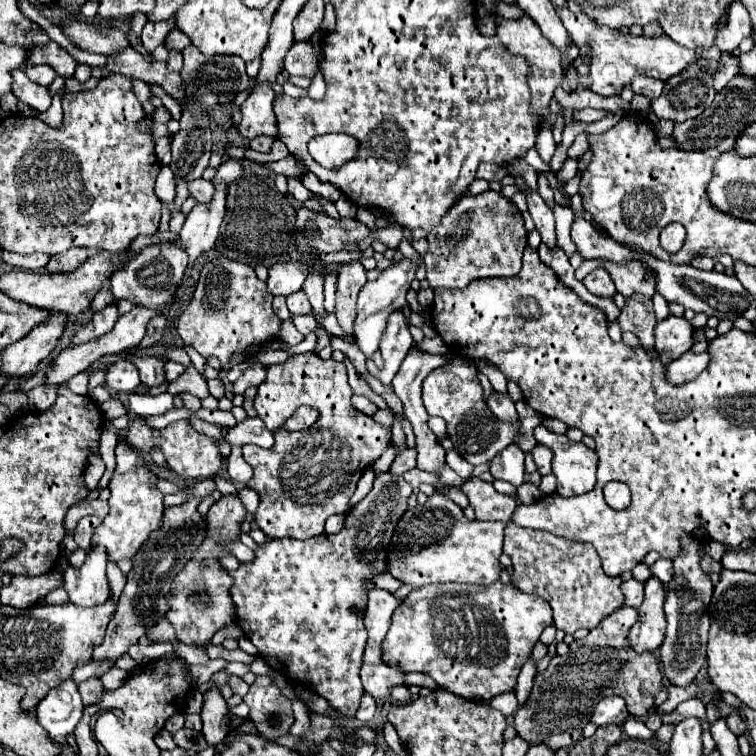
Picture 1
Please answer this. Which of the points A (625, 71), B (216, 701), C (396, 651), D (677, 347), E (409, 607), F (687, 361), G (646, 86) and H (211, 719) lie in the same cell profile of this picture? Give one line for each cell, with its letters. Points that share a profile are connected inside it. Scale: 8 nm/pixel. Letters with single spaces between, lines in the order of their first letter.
A
B H
C E
D
F
G

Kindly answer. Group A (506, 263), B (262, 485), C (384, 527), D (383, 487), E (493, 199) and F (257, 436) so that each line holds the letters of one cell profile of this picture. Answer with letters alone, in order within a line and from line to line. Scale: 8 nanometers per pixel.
A E
B
C D
F

